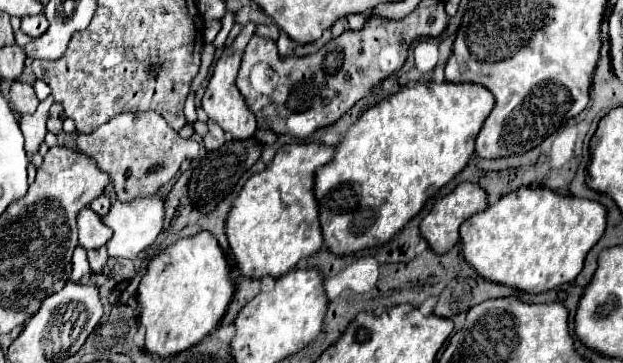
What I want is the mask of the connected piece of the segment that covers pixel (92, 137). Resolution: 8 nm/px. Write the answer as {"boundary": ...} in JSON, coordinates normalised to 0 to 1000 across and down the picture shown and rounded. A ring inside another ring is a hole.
{"boundary":[[[252,309],[191,314],[146,369],[124,369],[124,419],[149,435],[156,463],[172,474],[188,545],[207,551],[246,534],[278,496],[297,435],[313,435],[319,397],[307,380],[291,380]]]}

